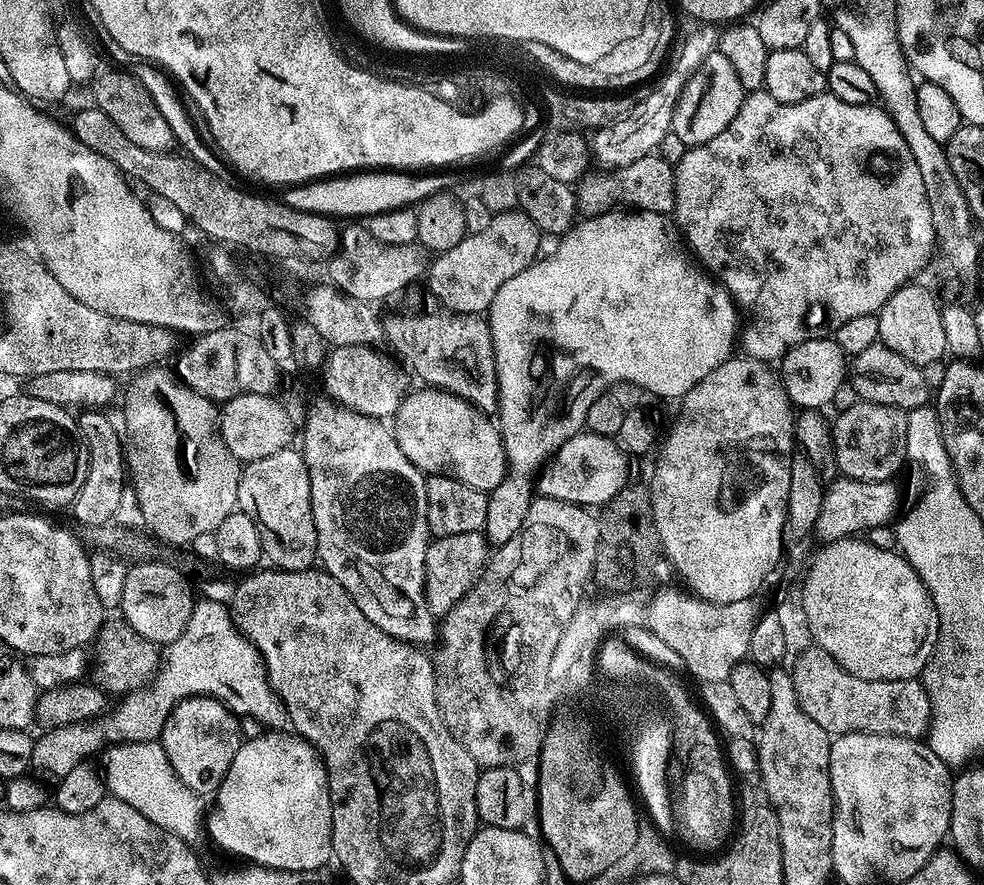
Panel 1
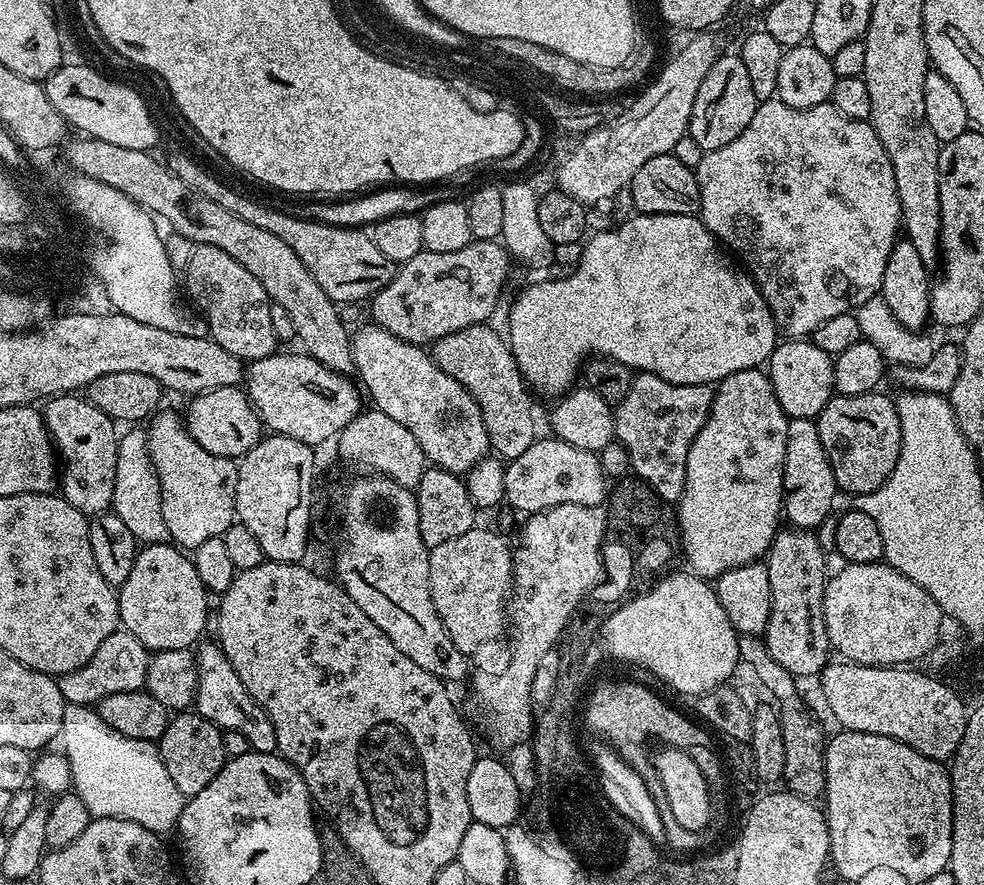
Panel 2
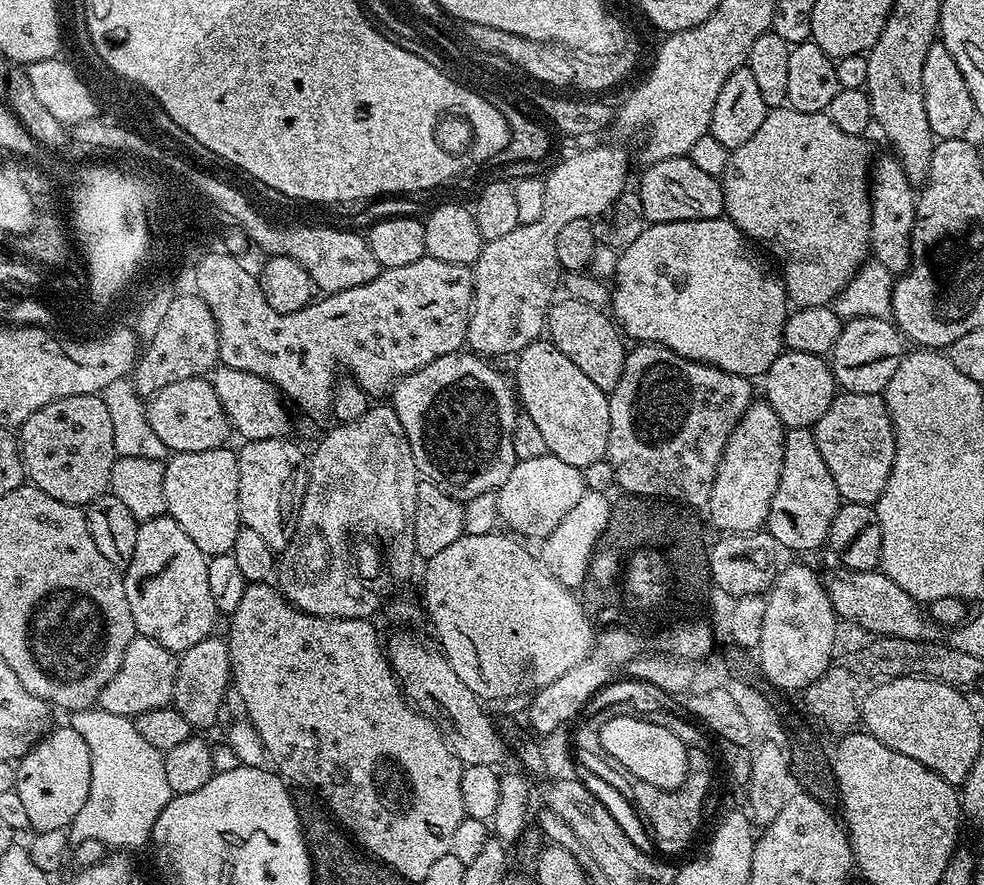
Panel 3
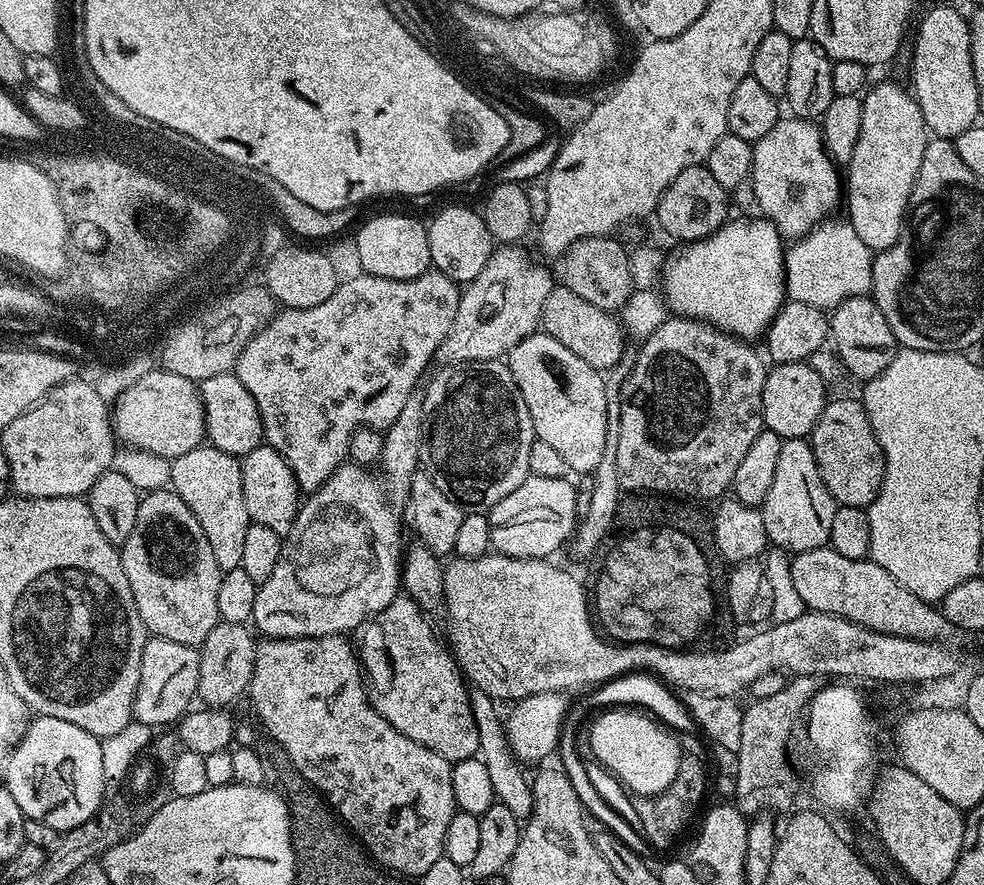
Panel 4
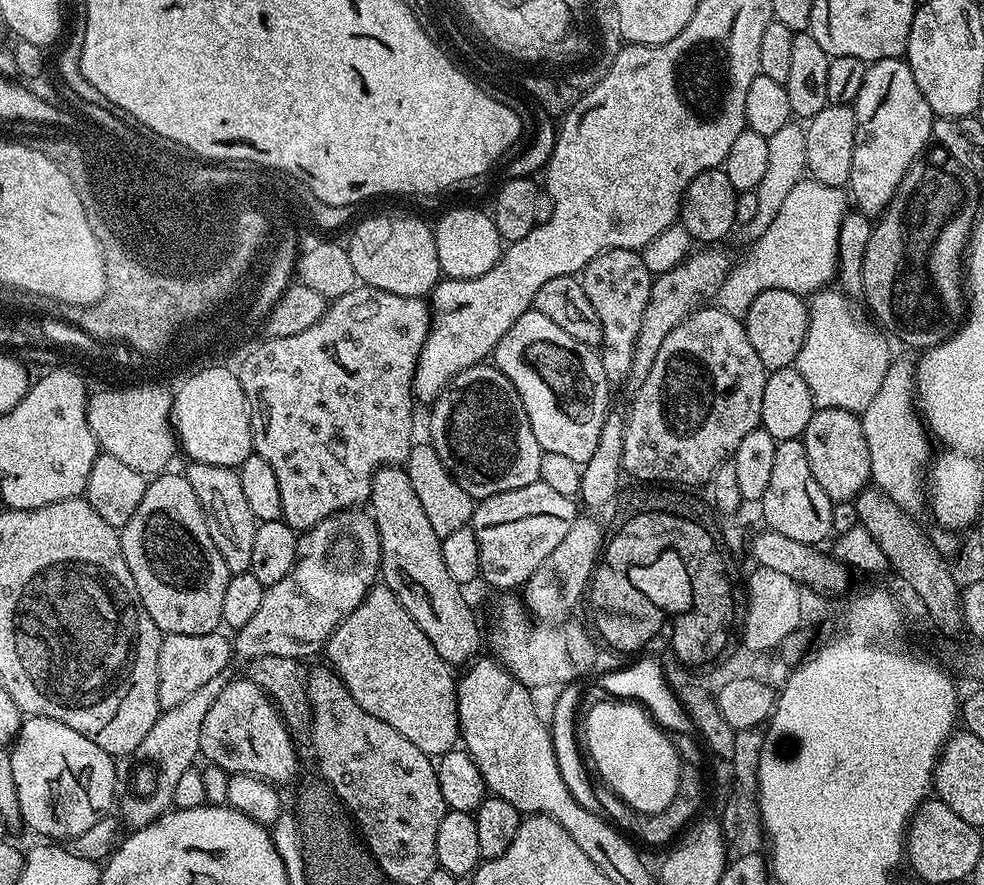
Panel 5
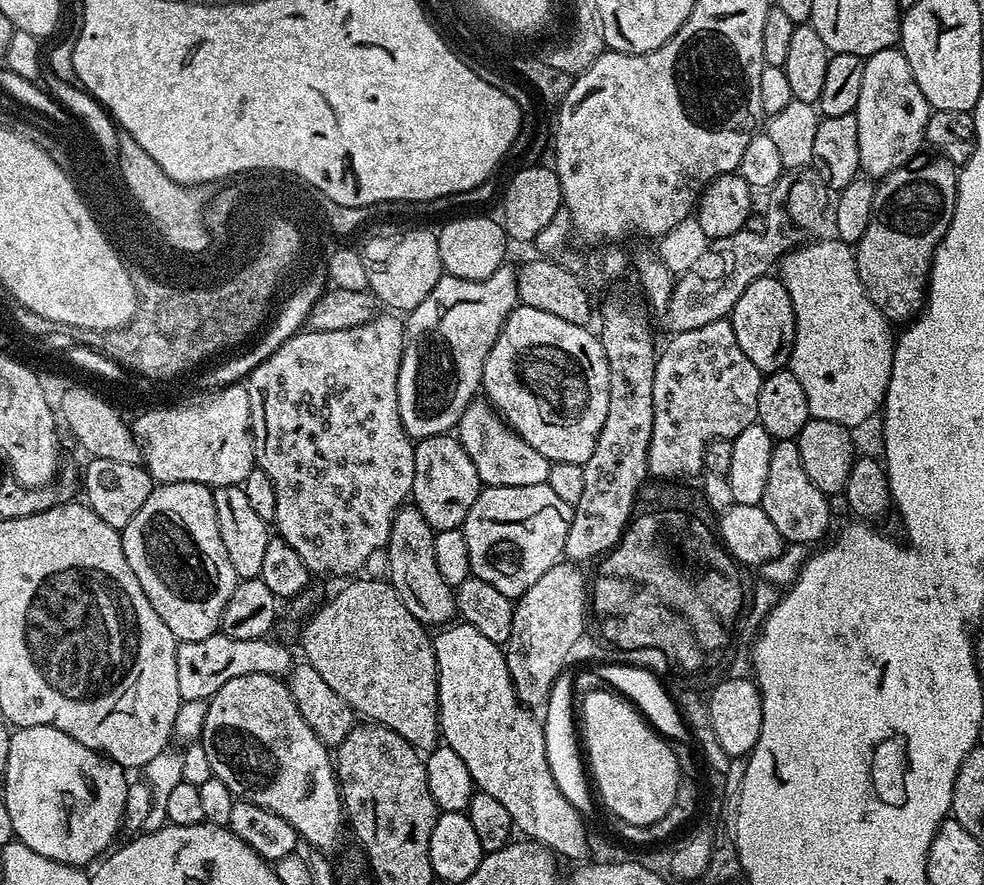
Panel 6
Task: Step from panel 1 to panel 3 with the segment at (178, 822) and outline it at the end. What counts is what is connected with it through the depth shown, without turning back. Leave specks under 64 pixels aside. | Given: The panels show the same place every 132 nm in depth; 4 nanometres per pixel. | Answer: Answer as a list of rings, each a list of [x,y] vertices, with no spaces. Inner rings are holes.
[[[99,706],[71,713],[70,727],[82,734],[82,742],[86,742],[90,750],[90,794],[86,794],[86,806],[82,806],[82,810],[78,810],[78,814],[72,819],[71,839],[76,844],[87,840],[102,842],[112,850],[132,850],[128,848],[140,848],[143,844],[145,847],[152,839],[158,814],[166,810],[174,795],[170,790],[170,782],[166,782],[164,753],[150,746],[150,742],[146,742],[146,738],[138,734],[135,719],[107,713]]]

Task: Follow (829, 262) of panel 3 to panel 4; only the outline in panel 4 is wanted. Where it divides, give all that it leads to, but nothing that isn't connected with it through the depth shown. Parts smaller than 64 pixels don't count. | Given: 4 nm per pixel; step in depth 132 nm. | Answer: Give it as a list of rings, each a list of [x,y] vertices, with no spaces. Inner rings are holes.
[[[781,118],[777,120],[774,130],[762,134],[760,140],[752,145],[752,174],[750,185],[756,195],[756,204],[761,213],[771,220],[780,231],[781,237],[799,238],[805,236],[825,218],[831,217],[836,207],[842,204],[842,176],[838,166],[824,149],[824,136],[819,123],[799,118]]]

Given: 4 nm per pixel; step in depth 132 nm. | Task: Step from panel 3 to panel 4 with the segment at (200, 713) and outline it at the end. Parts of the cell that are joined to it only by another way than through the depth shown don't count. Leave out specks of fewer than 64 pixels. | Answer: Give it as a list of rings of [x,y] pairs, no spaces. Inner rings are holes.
[[[225,620],[214,626],[210,634],[206,634],[204,643],[199,645],[200,665],[198,666],[198,682],[196,696],[201,705],[209,708],[227,709],[227,704],[235,702],[248,691],[248,683],[254,670],[257,641],[252,640],[253,633],[242,624],[231,624]]]

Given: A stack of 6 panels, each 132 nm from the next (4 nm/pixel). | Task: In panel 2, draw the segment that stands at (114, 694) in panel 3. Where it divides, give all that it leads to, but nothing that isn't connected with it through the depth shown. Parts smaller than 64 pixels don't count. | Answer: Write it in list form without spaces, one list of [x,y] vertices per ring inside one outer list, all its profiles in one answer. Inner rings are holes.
[[[119,628],[98,646],[94,657],[90,658],[86,665],[59,677],[57,684],[67,705],[94,706],[110,694],[141,691],[148,673],[149,659],[149,649],[135,638],[134,634]]]

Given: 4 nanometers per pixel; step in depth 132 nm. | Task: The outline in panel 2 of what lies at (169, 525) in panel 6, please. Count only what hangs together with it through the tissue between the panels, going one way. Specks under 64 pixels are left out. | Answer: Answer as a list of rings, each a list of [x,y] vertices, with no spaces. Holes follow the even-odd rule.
[[[173,543],[144,544],[143,547],[137,551],[134,567],[130,570],[130,578],[126,578],[126,582],[120,585],[118,589],[118,599],[120,601],[120,622],[122,628],[129,631],[130,634],[134,634],[135,638],[138,638],[138,640],[153,653],[161,652],[162,650],[182,650],[183,648],[191,649],[193,647],[192,643],[203,634],[204,627],[206,627],[207,624],[209,627],[210,624],[210,612],[208,616],[208,599],[210,599],[210,593],[208,589],[202,586],[202,578],[198,578],[198,570],[194,570],[191,555],[185,554]]]

